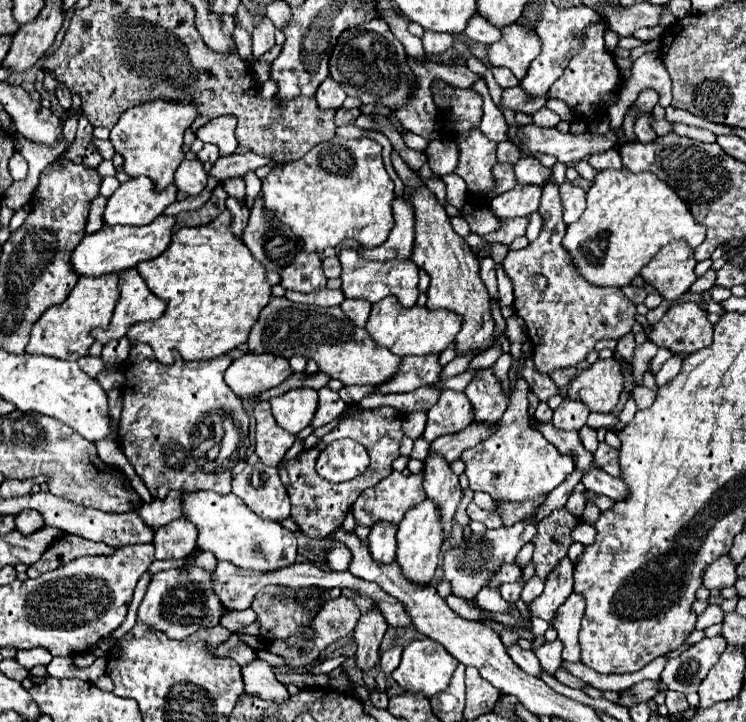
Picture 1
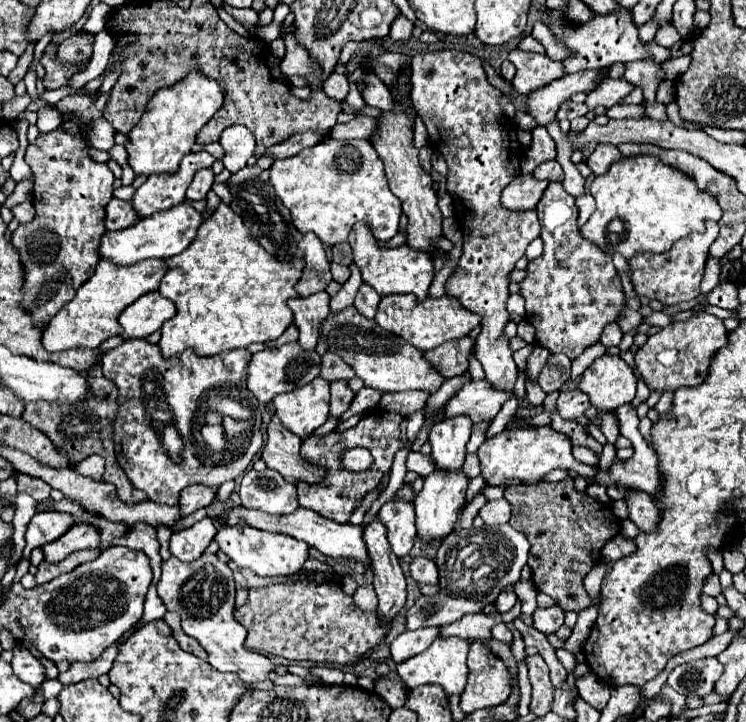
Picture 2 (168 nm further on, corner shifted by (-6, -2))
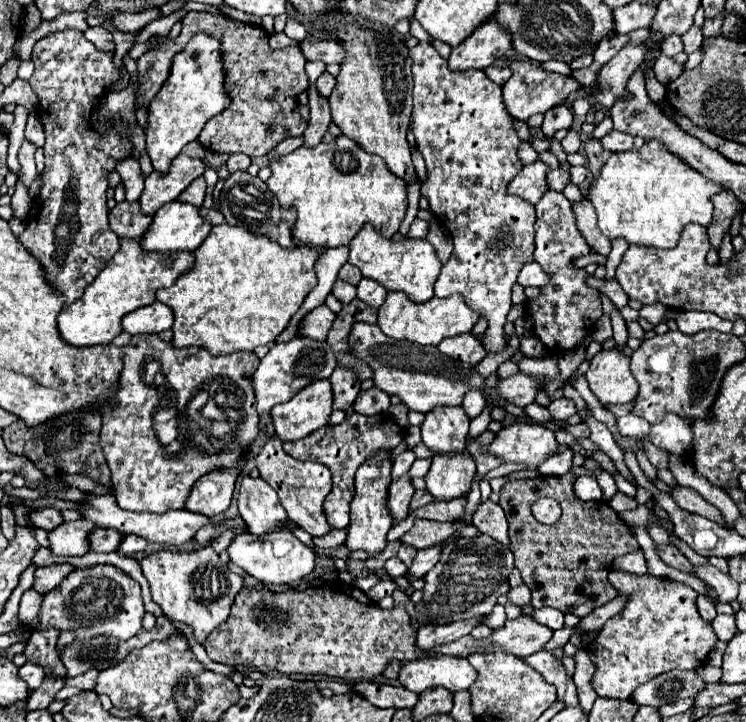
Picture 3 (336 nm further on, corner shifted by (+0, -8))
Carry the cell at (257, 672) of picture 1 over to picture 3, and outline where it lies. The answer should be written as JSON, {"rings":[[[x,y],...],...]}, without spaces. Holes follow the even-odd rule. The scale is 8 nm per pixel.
{"rings":[[[203,546],[191,552],[157,550],[147,554],[141,562],[141,572],[151,586],[151,596],[167,618],[185,622],[193,628],[199,644],[205,642],[209,632],[227,620],[233,598],[243,588],[243,578],[233,574],[227,564],[219,560],[219,554],[211,546]]]}

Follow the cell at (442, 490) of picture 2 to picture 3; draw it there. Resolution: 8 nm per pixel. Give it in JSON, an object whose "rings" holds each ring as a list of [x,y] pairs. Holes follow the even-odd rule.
{"rings":[[[451,452],[449,456],[433,456],[425,476],[427,490],[435,500],[453,500],[471,490],[475,476],[475,460],[467,452]]]}

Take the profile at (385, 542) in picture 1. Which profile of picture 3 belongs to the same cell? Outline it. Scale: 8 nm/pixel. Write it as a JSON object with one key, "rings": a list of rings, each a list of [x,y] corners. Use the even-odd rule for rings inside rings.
{"rings":[[[399,476],[393,478],[391,486],[389,486],[389,498],[387,498],[387,506],[391,510],[391,516],[395,522],[403,522],[409,514],[409,500],[413,498],[413,484],[411,484],[411,476]]]}

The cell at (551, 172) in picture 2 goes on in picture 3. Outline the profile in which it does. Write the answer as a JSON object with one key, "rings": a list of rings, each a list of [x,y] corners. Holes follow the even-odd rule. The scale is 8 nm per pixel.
{"rings":[[[559,168],[559,170],[551,170],[551,172],[547,174],[547,184],[549,184],[549,188],[555,190],[555,192],[563,192],[563,188],[565,188],[569,182],[571,182],[569,172],[563,172],[561,168]]]}

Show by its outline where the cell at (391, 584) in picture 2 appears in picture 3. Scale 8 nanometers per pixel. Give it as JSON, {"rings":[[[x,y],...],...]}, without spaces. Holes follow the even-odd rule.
{"rings":[[[377,452],[375,456],[371,456],[371,460],[367,460],[367,464],[361,464],[359,472],[355,474],[355,498],[351,502],[351,524],[347,530],[347,548],[349,550],[365,550],[369,554],[379,554],[385,548],[385,536],[389,532],[391,524],[391,516],[387,516],[387,484],[391,484],[391,452]]]}

